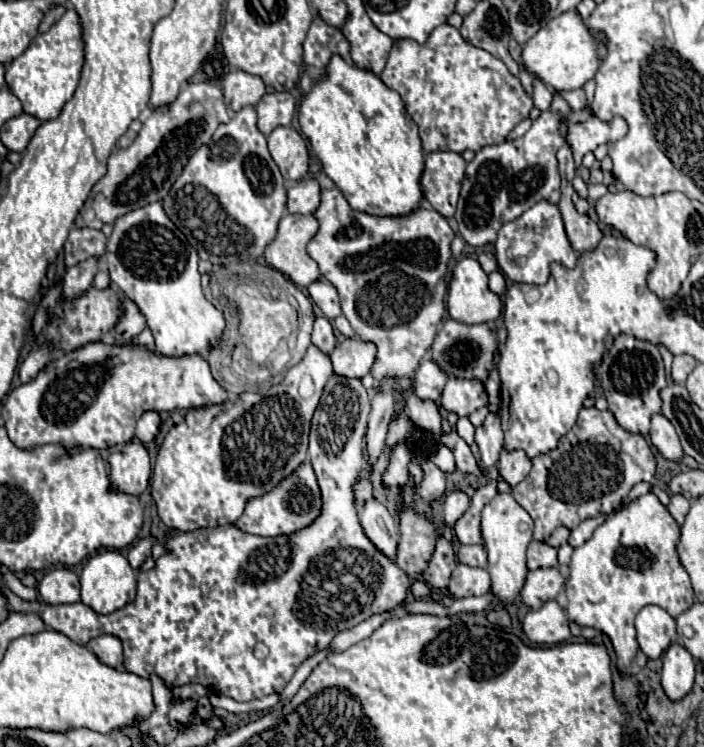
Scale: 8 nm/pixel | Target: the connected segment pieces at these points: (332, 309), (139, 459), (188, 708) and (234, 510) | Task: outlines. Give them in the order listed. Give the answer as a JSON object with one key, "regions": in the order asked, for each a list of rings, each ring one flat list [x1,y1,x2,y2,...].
{"regions":[[[313,282,309,288,311,300,317,304,317,308,323,312,325,318,335,320,341,316,341,304,339,304,339,294,331,282]],[[127,442,119,452,109,454,107,466,111,490,139,496,149,484,151,462,141,442]],[[192,699,177,700,168,713,170,725,175,729,182,729,182,723,188,722,189,717,195,712,196,702]],[[311,344,305,358,287,372,285,380,277,386,271,386,265,394,243,392,229,406,205,406,189,410,185,420,167,432,153,468,151,496,165,526,189,532,205,526,231,524,243,514,247,498,257,498,259,494,273,490,287,474,291,474,291,470,295,470,295,466,299,466,299,462,307,460,311,416,319,404,329,376,333,376,329,356]]]}

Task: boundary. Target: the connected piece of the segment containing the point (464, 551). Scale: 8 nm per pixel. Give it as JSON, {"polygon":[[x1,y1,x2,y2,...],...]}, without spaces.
{"polygon":[[481,544,461,546,459,552,457,552,457,558,459,558,459,562,463,562,467,566,479,566,479,568,487,566,487,552,485,552,485,548]]}

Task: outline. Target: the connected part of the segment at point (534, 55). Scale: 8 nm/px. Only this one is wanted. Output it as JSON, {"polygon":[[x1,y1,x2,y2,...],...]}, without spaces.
{"polygon":[[567,10,561,16,553,18,543,26,525,46,523,46,523,64,525,68,539,76,553,90,577,90,587,80,595,76,601,60,607,54,607,40,603,34,593,34,577,10]]}

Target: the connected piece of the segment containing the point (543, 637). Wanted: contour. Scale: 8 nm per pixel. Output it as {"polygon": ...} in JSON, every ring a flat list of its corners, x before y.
{"polygon":[[547,600,539,610,527,612,523,618,523,632,539,646,553,646,571,638,567,614,555,600]]}

